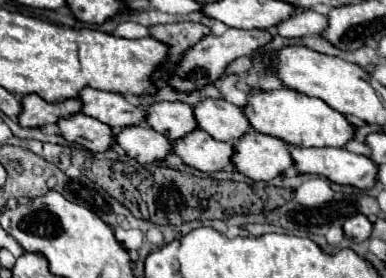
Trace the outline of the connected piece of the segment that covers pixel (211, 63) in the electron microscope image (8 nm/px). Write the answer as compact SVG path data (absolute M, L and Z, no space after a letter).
M228 28L222 36L204 36L196 46L192 46L188 52L184 52L184 58L180 60L180 64L170 72L168 84L182 90L182 92L190 92L196 88L202 88L208 82L214 82L224 70L226 66L246 54L252 54L256 50L260 50L264 44L272 42L274 34L266 32L266 30L240 30L240 28Z

